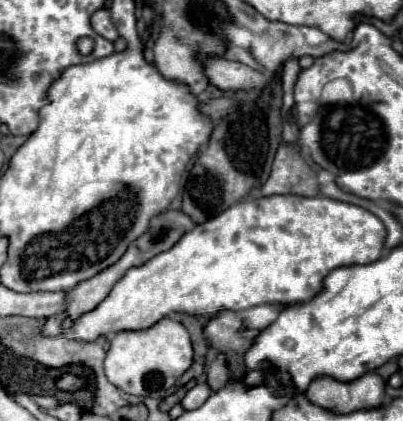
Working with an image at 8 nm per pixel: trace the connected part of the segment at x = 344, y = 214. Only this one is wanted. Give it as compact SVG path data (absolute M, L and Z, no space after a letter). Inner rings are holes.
M272 195L272 197L258 197L252 201L240 201L238 205L232 205L230 209L222 211L218 217L212 217L210 221L204 221L200 225L196 225L192 231L184 233L182 239L178 241L178 245L174 245L172 249L158 253L156 257L152 257L150 261L146 261L140 267L132 267L114 287L112 291L106 295L104 301L100 301L96 305L96 309L86 311L82 315L74 315L68 317L68 325L60 331L60 335L68 341L74 343L92 343L98 337L110 337L118 331L142 331L152 327L154 323L158 323L160 319L172 315L172 313L184 313L184 315L192 315L192 317L206 317L212 319L222 311L242 311L254 305L264 305L264 303L278 303L278 305L296 305L302 301L310 301L310 297L314 297L314 293L318 293L318 289L322 287L324 277L342 265L368 265L370 261L378 261L378 257L382 255L382 247L384 247L384 237L386 237L386 229L382 225L382 221L372 215L370 211L352 205L352 203L344 203L344 201L336 201L336 199L328 199L328 197L294 197L294 195Z

